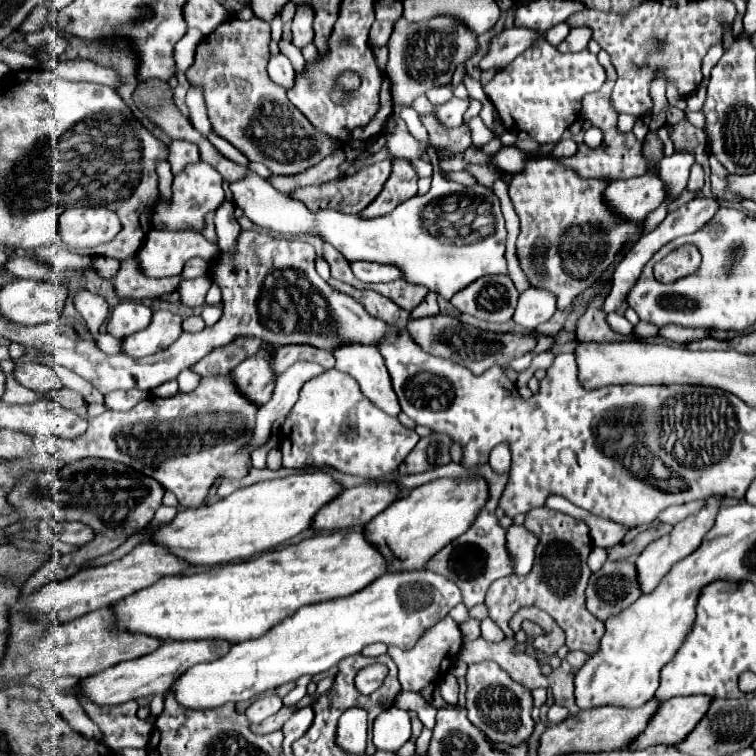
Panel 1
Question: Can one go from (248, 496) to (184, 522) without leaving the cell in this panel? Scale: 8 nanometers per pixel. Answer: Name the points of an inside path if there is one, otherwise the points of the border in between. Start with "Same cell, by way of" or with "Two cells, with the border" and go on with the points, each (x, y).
Same cell, by way of (218, 520)

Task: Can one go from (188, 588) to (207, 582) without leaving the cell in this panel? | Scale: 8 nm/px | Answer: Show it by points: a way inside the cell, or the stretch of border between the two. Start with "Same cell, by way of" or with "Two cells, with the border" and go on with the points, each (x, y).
Same cell, by way of (197, 583)

